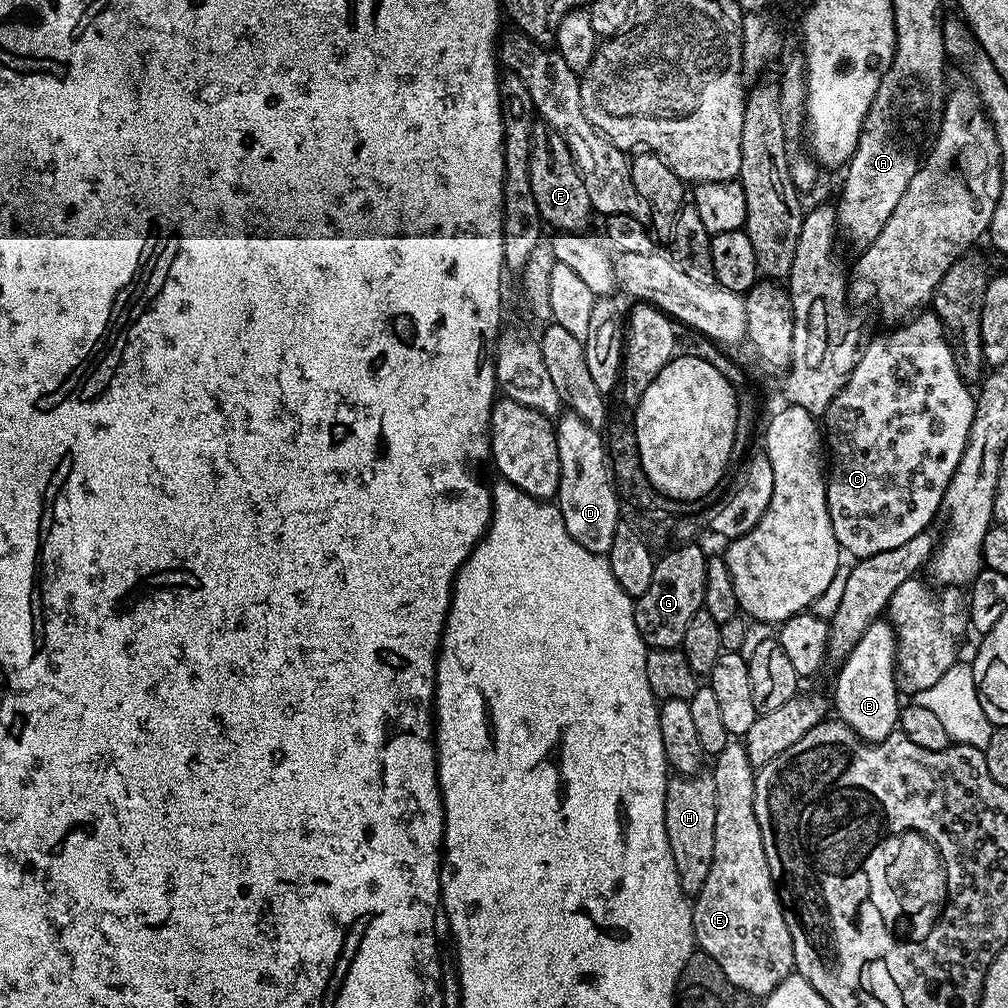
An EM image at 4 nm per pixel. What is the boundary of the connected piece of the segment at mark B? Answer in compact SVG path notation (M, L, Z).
M887 619L872 621L866 634L858 638L858 646L850 650L850 654L839 668L840 673L836 676L836 704L834 700L834 712L838 719L846 726L850 726L850 730L854 730L861 740L870 744L877 744L878 741L886 739L890 733L897 731L902 696L896 686L896 632Z

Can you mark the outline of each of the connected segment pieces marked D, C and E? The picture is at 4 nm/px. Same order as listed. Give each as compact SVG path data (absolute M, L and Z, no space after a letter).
M565 411L555 421L554 427L560 463L558 507L566 522L566 530L570 530L570 538L574 538L578 546L606 554L614 542L616 525L622 520L622 504L610 475L605 437L590 427L581 416L575 416L570 411Z
M931 310L921 311L913 315L907 322L901 323L893 332L885 336L876 336L872 341L863 345L860 360L854 366L852 377L846 386L836 395L834 402L824 411L822 417L822 432L826 437L826 448L836 461L831 461L828 481L828 509L830 522L834 526L834 538L838 538L841 549L848 552L852 558L863 558L882 554L882 550L894 550L894 546L902 546L902 542L910 542L914 534L925 531L928 524L935 518L936 512L941 511L944 502L944 487L950 482L954 470L958 470L958 462L962 458L962 450L966 450L966 442L970 438L970 428L974 422L976 410L976 396L956 367L956 355L952 353L952 345L945 333L944 324L939 316Z
M729 742L726 750L722 750L714 757L713 768L710 774L714 778L716 787L716 813L714 814L714 858L710 862L710 874L706 874L706 882L702 890L695 893L692 904L692 934L699 951L705 952L718 966L722 966L722 974L730 978L734 986L738 986L742 991L747 992L753 998L763 998L769 996L786 977L794 972L794 946L790 938L790 930L786 926L784 910L780 906L780 897L776 895L776 883L772 881L770 874L770 862L766 862L766 846L762 846L762 830L758 830L758 818L754 818L754 786L756 785L757 769L753 768L750 762L750 754L746 754L743 743Z

